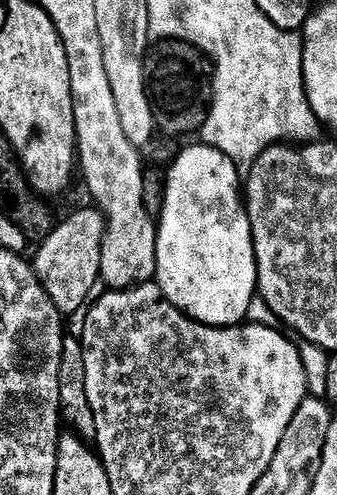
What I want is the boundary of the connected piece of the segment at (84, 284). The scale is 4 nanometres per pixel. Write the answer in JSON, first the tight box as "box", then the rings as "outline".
{"box":[32,208,106,315],"outline":[[[89,208],[72,214],[63,225],[61,222],[55,227],[46,240],[37,246],[38,254],[32,257],[39,281],[46,288],[51,303],[63,315],[74,313],[78,308],[81,310],[91,300],[90,292],[93,291],[94,284],[99,284],[100,281],[100,255],[106,219],[97,208]]]}

